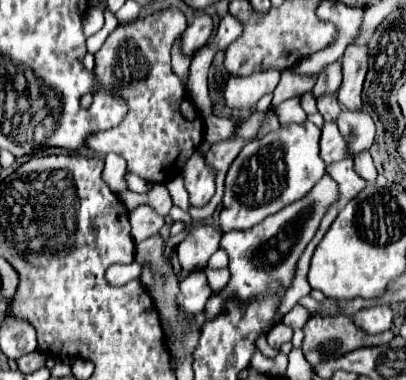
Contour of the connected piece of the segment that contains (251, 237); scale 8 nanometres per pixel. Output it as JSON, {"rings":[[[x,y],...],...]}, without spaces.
{"rings":[[[324,176],[310,190],[308,196],[300,198],[300,202],[296,202],[292,206],[284,206],[284,210],[268,216],[264,222],[256,224],[254,228],[250,228],[246,232],[224,234],[220,240],[220,248],[226,250],[226,254],[230,258],[228,268],[230,268],[232,278],[220,296],[214,296],[208,300],[206,320],[220,314],[220,310],[224,308],[224,302],[228,302],[228,298],[232,298],[232,296],[248,300],[248,298],[256,298],[260,294],[268,294],[268,290],[276,290],[274,280],[288,284],[288,278],[292,278],[292,272],[296,270],[296,262],[298,262],[300,254],[304,252],[306,244],[316,234],[322,216],[326,214],[328,206],[334,200],[338,200],[338,186],[336,186],[336,182],[332,182],[332,178]]]}

